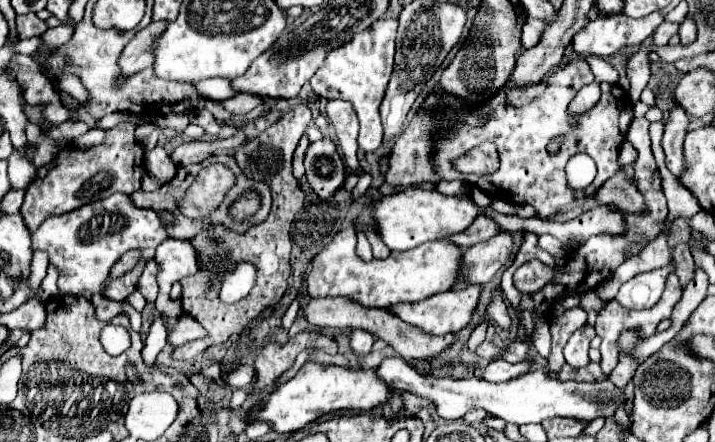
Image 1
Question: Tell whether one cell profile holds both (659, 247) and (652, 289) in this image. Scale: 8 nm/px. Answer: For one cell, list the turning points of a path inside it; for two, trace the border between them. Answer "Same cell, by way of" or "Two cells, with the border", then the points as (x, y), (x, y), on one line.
Two cells, with the border (614, 300), (622, 284), (631, 280), (634, 276), (644, 272), (651, 272), (656, 268), (663, 268), (673, 263)

